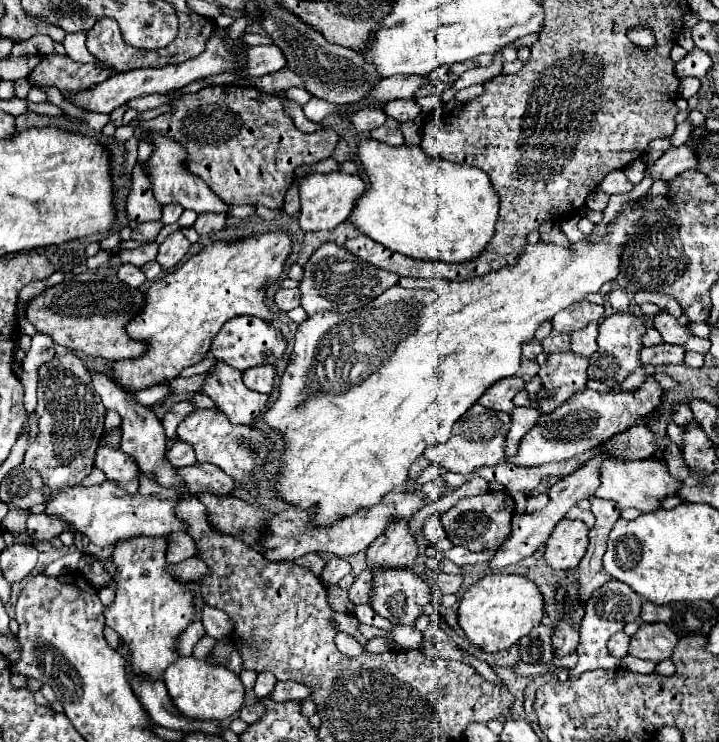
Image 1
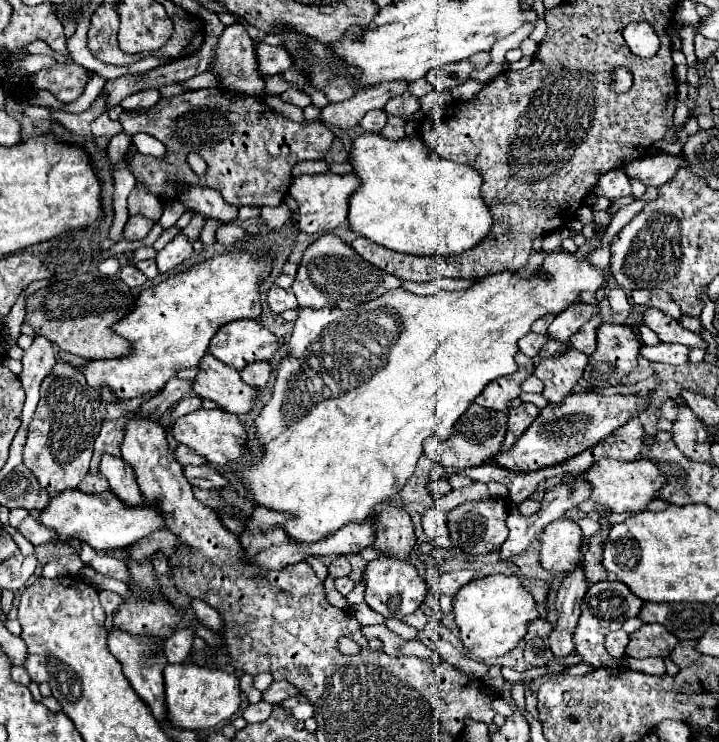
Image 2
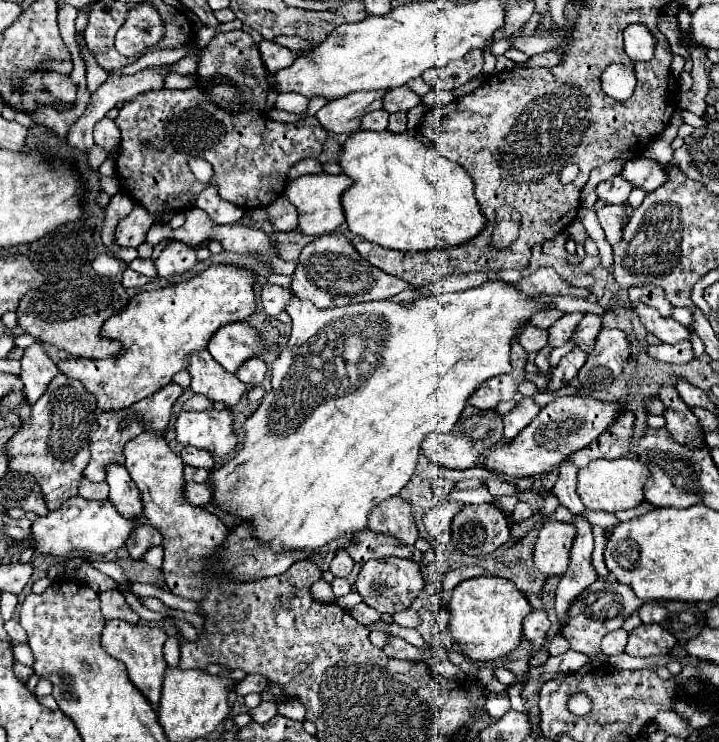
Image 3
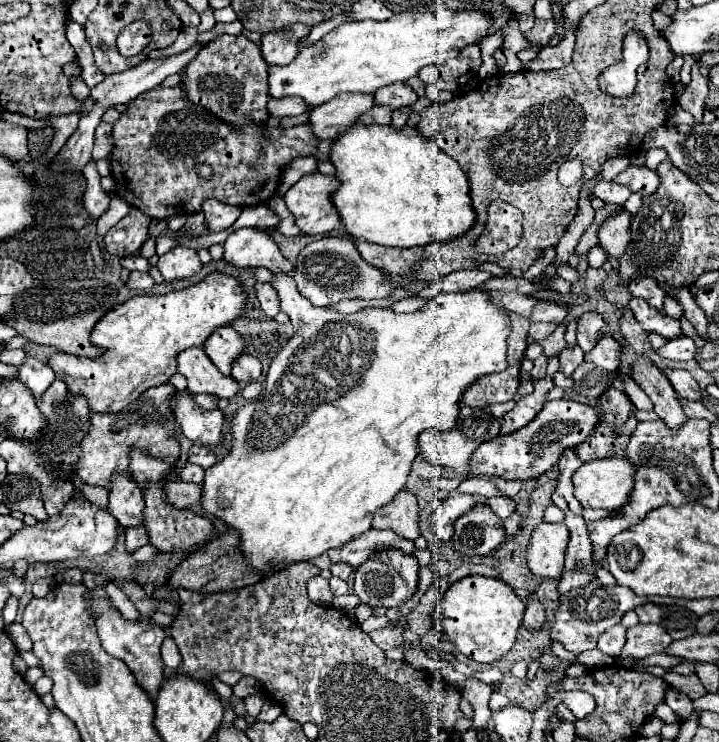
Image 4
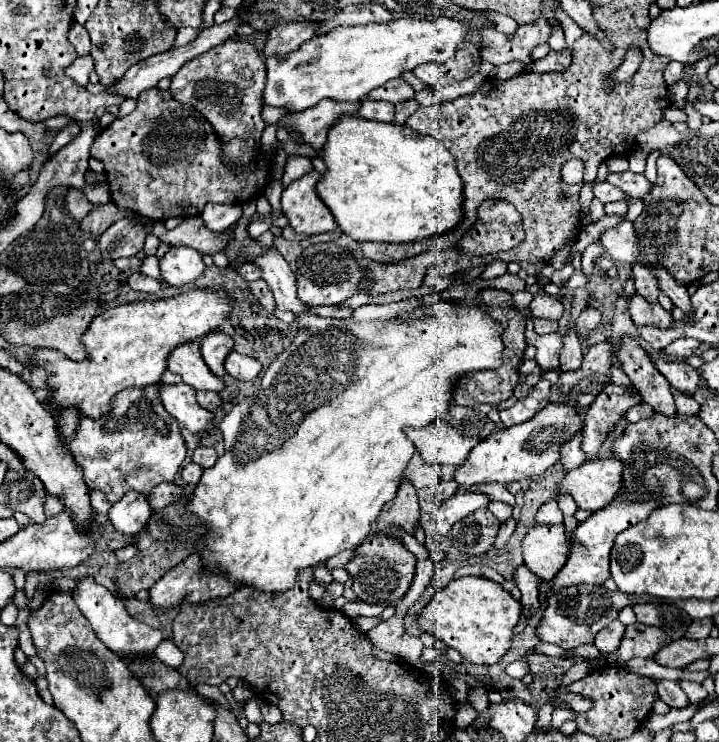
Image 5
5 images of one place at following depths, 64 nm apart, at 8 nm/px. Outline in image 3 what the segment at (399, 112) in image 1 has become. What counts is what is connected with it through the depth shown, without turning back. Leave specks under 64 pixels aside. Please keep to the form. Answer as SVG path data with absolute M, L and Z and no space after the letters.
M408 86L390 88L382 98L382 108L388 112L408 112L416 104L420 104L420 96L408 90Z

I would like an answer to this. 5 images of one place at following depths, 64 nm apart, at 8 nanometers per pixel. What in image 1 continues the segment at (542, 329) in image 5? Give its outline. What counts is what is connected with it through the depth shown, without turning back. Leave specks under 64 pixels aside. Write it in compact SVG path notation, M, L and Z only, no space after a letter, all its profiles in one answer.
M532 338L532 340L528 340L528 342L522 344L522 356L528 358L528 360L536 360L536 356L540 352L542 352L542 342L536 340L536 338Z

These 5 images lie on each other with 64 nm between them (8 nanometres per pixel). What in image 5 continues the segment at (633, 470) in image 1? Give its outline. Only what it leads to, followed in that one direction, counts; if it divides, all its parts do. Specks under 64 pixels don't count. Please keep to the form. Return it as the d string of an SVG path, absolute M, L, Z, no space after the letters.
M596 458L568 472L556 488L556 494L568 494L582 510L604 508L620 490L622 462L614 458Z

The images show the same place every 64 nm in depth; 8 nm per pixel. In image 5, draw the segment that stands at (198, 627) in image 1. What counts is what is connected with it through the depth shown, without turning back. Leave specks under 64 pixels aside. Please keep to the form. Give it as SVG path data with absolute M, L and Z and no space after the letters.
M162 640L160 646L156 646L156 656L172 668L178 668L182 664L182 652L172 644L172 640Z

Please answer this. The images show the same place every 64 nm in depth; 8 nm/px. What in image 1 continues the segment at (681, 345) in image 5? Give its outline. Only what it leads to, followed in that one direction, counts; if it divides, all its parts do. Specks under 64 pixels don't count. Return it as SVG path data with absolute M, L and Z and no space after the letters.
M658 344L652 348L642 348L642 362L652 366L666 366L666 364L682 364L686 350L678 344Z

